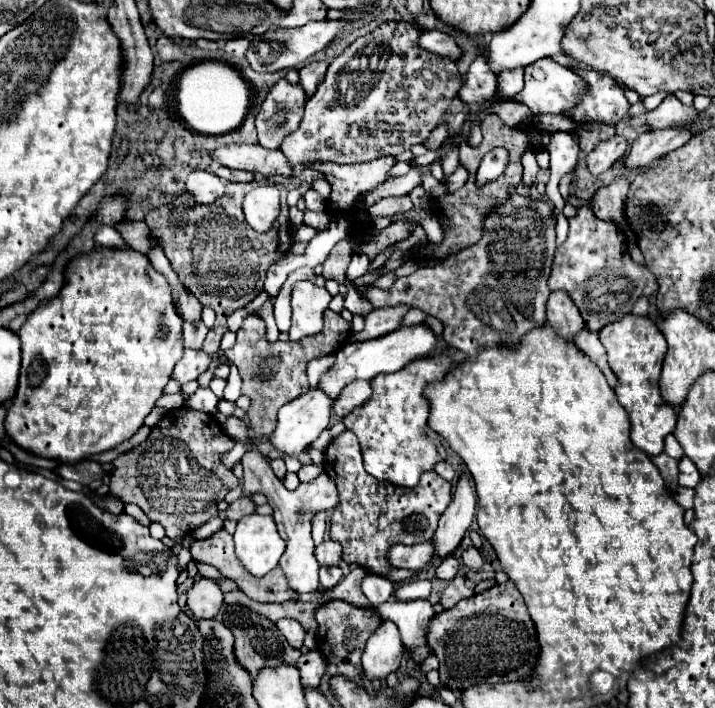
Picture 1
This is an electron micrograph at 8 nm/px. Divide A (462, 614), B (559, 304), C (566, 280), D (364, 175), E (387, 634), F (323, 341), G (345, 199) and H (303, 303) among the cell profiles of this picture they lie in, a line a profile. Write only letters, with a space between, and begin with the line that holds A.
A
B
C
D G
E
F
H

